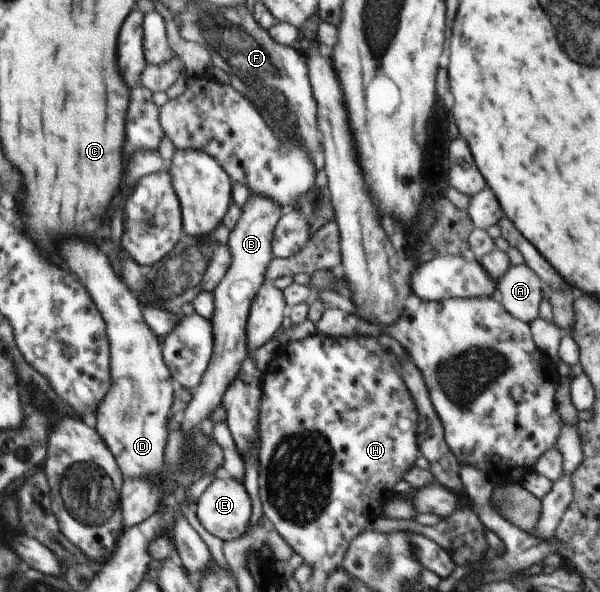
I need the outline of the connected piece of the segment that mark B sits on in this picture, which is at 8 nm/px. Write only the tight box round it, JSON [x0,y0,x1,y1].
[180,194,283,432]

